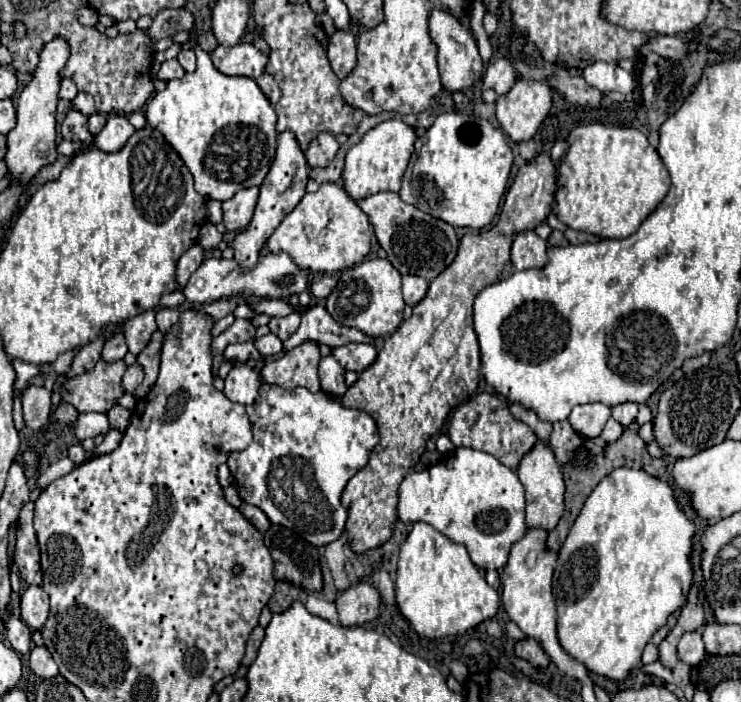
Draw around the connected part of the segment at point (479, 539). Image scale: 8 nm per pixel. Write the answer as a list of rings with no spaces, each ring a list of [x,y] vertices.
[[[464,446],[438,464],[404,478],[398,518],[404,524],[426,522],[434,526],[454,544],[466,546],[472,562],[484,570],[502,568],[508,562],[512,544],[528,530],[524,522],[524,488],[518,474],[494,456]]]

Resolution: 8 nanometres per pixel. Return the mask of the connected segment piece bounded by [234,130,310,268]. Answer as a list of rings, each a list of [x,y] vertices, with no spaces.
[[[284,130],[278,136],[278,150],[276,150],[276,158],[274,164],[266,176],[266,180],[260,186],[260,198],[258,198],[258,206],[254,212],[252,222],[248,224],[248,228],[244,232],[240,232],[234,238],[234,258],[244,266],[250,268],[256,264],[262,244],[268,240],[268,236],[274,232],[274,228],[282,222],[282,218],[292,212],[296,208],[296,204],[300,202],[300,198],[306,194],[306,182],[308,182],[308,162],[304,158],[304,152],[294,136],[294,132]]]

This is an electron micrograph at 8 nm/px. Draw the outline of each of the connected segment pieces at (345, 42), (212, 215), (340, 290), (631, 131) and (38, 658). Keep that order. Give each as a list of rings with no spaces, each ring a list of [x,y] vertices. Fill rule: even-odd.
[[[336,30],[330,36],[328,60],[340,80],[352,72],[356,64],[356,38],[348,30]]]
[[[208,200],[206,204],[206,214],[208,214],[208,220],[212,224],[220,224],[222,222],[222,202],[218,200]]]
[[[366,260],[354,268],[342,272],[338,286],[326,298],[326,310],[334,318],[334,322],[356,328],[364,332],[368,338],[386,338],[394,334],[394,330],[402,322],[404,300],[400,286],[400,272],[388,260]]]
[[[592,122],[574,128],[566,144],[566,154],[558,164],[556,214],[574,230],[600,238],[626,238],[638,230],[670,188],[670,174],[656,148],[632,126]]]
[[[34,646],[30,652],[30,668],[40,678],[54,678],[58,674],[58,664],[52,660],[50,652],[38,646]]]

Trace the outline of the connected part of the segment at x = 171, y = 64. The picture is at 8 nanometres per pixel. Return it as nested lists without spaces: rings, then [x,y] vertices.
[[[166,60],[166,62],[162,62],[162,66],[160,66],[160,70],[158,70],[158,78],[160,80],[164,80],[164,82],[168,82],[168,80],[172,80],[172,78],[178,78],[178,76],[184,76],[186,72],[182,70],[182,66],[176,62],[176,60]]]

